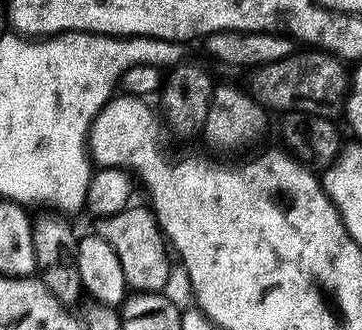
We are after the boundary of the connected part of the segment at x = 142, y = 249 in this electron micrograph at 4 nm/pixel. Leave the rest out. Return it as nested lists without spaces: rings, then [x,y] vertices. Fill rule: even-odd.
[[[132,204],[116,215],[103,219],[99,223],[98,233],[106,239],[110,248],[114,248],[114,256],[118,256],[118,264],[122,264],[125,287],[129,291],[141,290],[144,294],[156,294],[167,284],[172,274],[172,266],[168,263],[170,250],[155,213],[147,205],[144,206]]]

